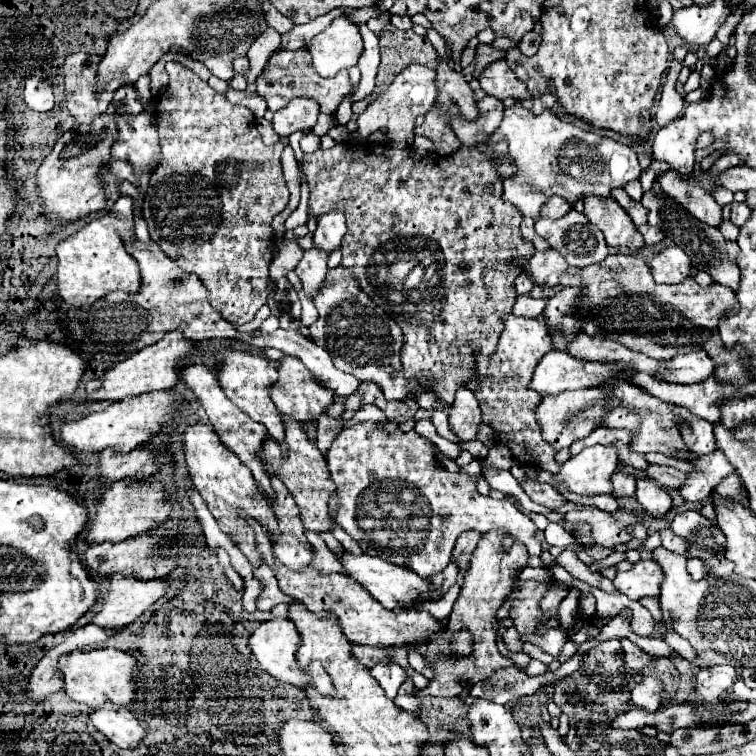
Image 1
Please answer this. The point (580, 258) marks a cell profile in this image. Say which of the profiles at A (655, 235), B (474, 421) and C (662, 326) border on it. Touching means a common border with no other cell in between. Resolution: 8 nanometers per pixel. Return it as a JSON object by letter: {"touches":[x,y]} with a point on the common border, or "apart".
{"A":"apart","B":"apart","C":{"touches":[596,262]}}

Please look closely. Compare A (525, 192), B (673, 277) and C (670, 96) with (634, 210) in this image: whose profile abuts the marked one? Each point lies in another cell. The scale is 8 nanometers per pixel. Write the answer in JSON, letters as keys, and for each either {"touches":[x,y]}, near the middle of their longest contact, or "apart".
{"A":{"touches":[615,187]},"B":"apart","C":"apart"}

